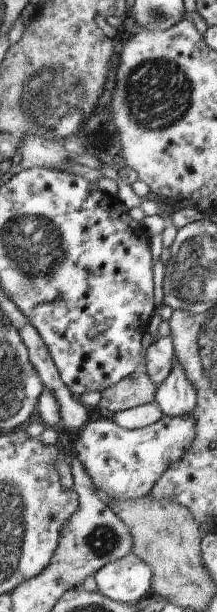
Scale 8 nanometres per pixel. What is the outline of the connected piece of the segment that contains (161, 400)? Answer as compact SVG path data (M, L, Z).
M176 355L174 363L175 367L168 379L157 386L155 402L163 416L190 416L197 407L197 391L185 377Z

